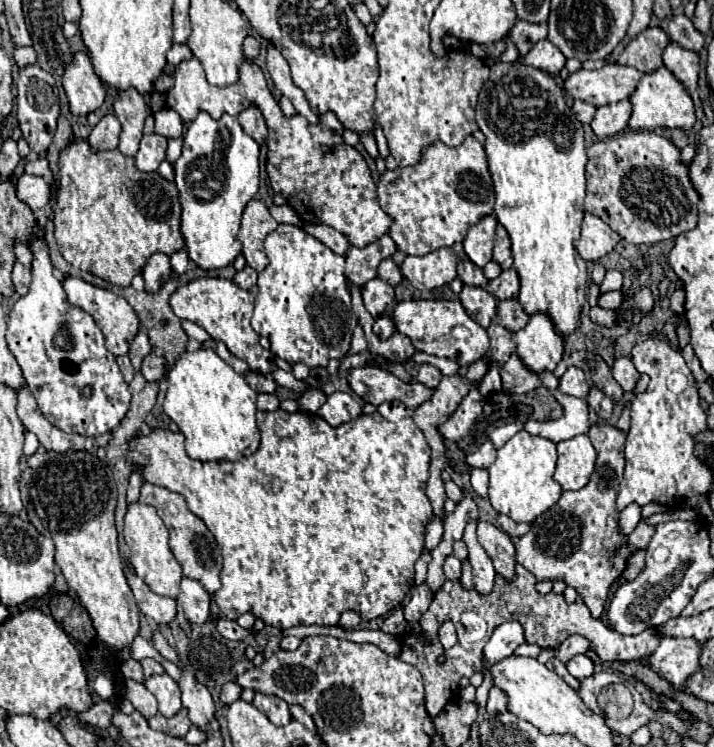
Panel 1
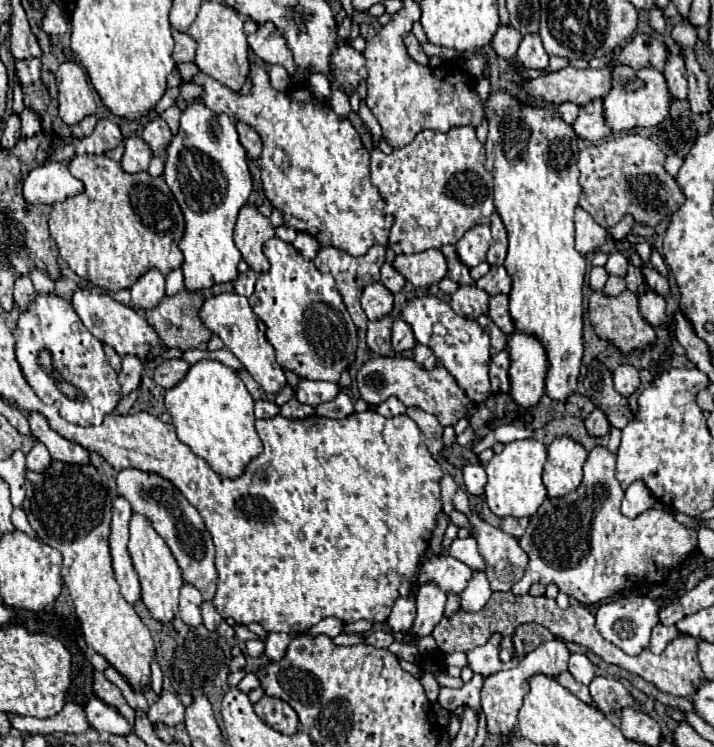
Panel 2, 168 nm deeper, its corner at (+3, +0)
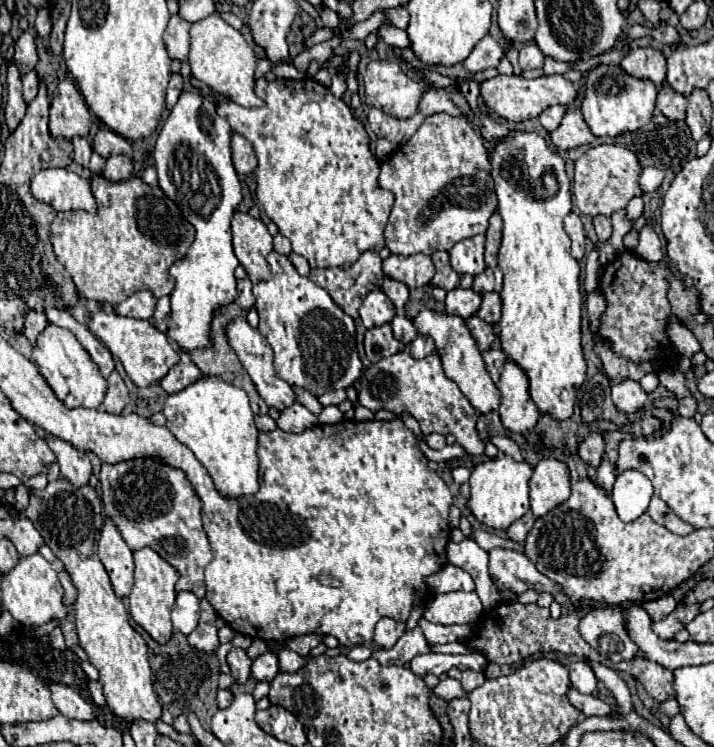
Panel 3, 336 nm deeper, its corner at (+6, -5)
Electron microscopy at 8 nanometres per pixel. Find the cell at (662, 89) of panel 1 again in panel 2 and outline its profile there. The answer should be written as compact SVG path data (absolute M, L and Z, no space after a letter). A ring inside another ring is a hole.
M616 64L612 90L604 98L604 118L614 134L622 130L632 130L638 126L648 128L664 122L664 118L670 114L670 102L672 102L672 96L668 92L666 78L660 70L656 68L632 70L630 66Z

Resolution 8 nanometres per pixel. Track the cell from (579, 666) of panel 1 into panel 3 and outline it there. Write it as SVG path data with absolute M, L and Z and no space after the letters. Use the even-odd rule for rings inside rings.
M581 659L569 665L569 679L571 687L581 693L593 693L597 689L597 677L593 675L591 667Z

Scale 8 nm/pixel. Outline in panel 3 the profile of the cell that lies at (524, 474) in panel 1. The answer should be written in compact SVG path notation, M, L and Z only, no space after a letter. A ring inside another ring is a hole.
M501 455L485 463L479 463L469 477L471 495L467 501L467 507L471 509L475 519L491 529L507 529L513 521L521 519L529 511L531 471L533 467L527 461L517 463L509 455Z

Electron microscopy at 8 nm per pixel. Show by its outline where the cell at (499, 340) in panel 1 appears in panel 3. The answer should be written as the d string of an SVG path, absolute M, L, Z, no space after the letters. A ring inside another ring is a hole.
M471 315L469 319L465 319L465 325L469 327L469 331L471 331L471 337L475 339L477 347L479 347L481 351L487 351L487 349L491 347L493 339L495 339L493 327L491 327L489 323L481 321L477 315Z

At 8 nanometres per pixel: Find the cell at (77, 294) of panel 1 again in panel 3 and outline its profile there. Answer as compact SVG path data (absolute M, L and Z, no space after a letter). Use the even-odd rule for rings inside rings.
M97 311L91 315L91 333L97 335L117 357L129 375L129 379L137 387L149 387L151 383L157 383L167 375L167 371L179 363L179 353L171 345L165 333L161 333L157 327L153 327L149 321L121 317L115 311Z

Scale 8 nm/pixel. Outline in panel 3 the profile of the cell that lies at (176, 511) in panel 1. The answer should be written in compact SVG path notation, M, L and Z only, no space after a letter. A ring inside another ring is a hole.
M139 457L119 463L103 463L99 481L103 511L119 529L129 549L137 551L151 547L177 569L177 591L191 591L199 599L205 597L203 569L213 559L213 553L201 523L201 499L185 473L167 465L159 457Z

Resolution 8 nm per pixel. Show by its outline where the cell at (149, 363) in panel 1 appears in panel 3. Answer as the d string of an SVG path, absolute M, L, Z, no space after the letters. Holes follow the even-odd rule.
M191 361L187 363L177 363L161 381L159 385L167 391L167 393L179 393L185 387L189 387L191 383L195 383L197 379L201 379L203 373L199 371L199 367Z

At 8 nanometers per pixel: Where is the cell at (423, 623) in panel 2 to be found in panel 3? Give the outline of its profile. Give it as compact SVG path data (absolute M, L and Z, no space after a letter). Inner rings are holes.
M415 627L413 631L407 631L391 649L379 649L371 657L375 657L381 665L405 665L415 655L431 653L431 647L427 645L423 631Z

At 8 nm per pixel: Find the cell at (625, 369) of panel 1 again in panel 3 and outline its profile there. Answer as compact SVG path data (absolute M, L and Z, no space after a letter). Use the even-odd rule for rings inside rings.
M629 379L619 385L613 385L611 395L613 395L615 407L623 413L639 411L639 409L643 409L643 405L647 401L647 393L641 389L641 385L637 381L629 381Z

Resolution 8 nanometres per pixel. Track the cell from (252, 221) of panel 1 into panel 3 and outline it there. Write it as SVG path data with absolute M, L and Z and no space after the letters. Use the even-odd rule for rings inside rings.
M235 213L231 219L233 249L253 283L267 281L271 277L267 255L273 251L273 237L261 219L249 213Z

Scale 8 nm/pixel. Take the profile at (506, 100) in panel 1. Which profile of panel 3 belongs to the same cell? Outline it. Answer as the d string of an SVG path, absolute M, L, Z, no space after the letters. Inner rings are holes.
M513 131L493 149L491 175L499 197L503 217L503 239L499 247L499 267L503 271L503 315L499 321L499 341L507 359L517 363L529 379L529 395L539 413L565 421L573 415L577 389L585 381L585 359L581 351L581 293L579 263L571 257L571 239L563 231L563 219L571 211L571 185L565 173L565 161L537 133Z

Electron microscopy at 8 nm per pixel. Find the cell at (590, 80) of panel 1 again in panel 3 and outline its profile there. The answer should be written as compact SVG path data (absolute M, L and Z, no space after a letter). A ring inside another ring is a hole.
M497 75L493 79L481 81L481 97L485 105L497 113L499 117L507 121L525 121L531 117L537 117L543 109L551 105L569 105L577 97L579 85L569 83L563 79L563 75L551 75L551 77L539 77L539 79L525 79L519 75Z

